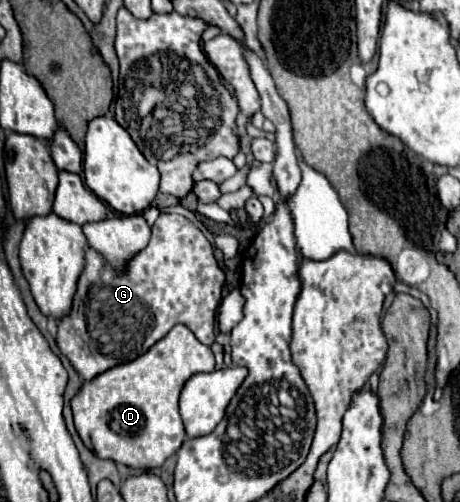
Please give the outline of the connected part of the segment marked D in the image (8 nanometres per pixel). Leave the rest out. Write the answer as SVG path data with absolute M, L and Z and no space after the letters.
M182 323L174 325L166 337L154 343L144 355L130 363L120 363L102 375L86 381L78 393L72 397L74 425L82 443L100 459L112 459L114 463L124 463L136 469L156 469L172 453L176 453L186 439L186 431L178 413L178 397L186 379L194 373L214 371L214 353L208 345L200 343L196 335Z

